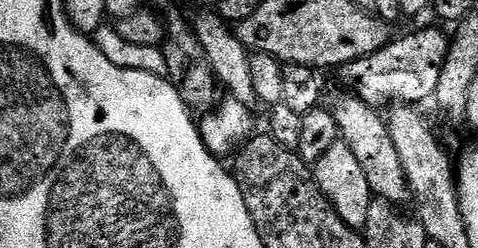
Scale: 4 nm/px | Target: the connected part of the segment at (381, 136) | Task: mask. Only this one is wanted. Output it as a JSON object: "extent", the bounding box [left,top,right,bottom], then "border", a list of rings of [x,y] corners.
{"extent":[329,91,412,207],"border":[[[339,91],[329,102],[329,108],[333,119],[337,119],[339,139],[345,143],[345,147],[349,147],[349,151],[353,151],[365,179],[369,179],[372,194],[396,207],[408,204],[412,200],[410,185],[401,158],[394,150],[393,138],[387,127],[387,117],[376,106],[365,103],[357,95],[346,91]]]}

